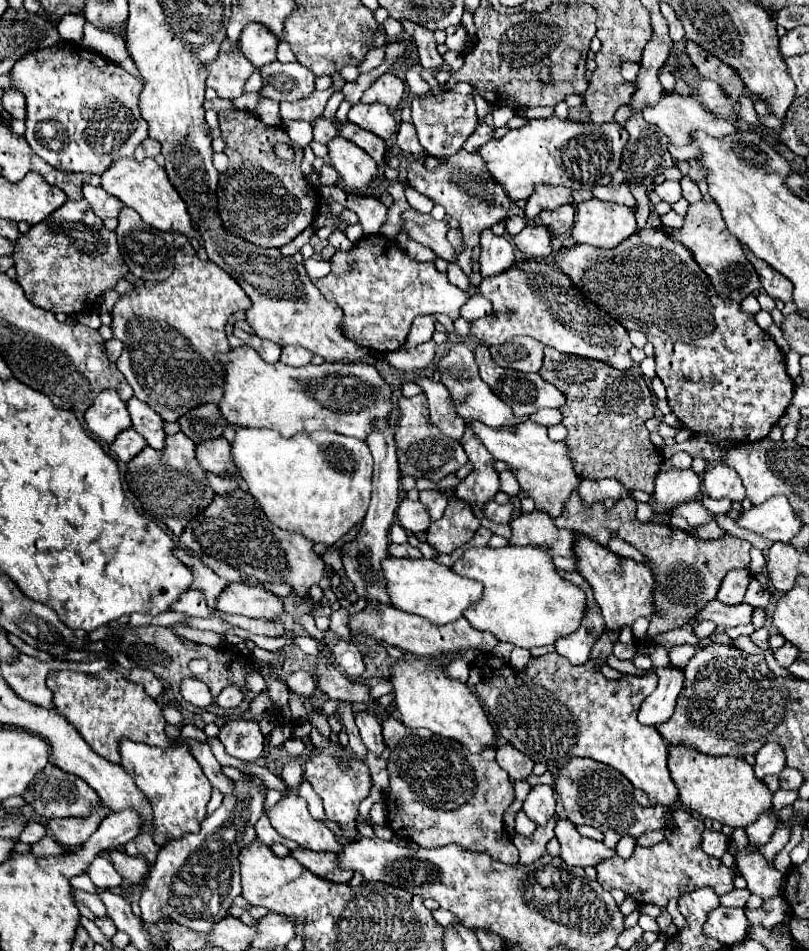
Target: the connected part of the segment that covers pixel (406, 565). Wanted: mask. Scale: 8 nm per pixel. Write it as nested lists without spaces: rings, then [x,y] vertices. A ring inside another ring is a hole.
[[[386,557],[382,561],[382,569],[388,581],[388,593],[390,593],[392,605],[396,605],[400,611],[426,617],[434,621],[436,625],[446,625],[450,621],[456,621],[458,617],[464,615],[464,611],[470,605],[474,605],[482,597],[480,581],[462,577],[454,573],[450,567],[444,567],[432,559]]]

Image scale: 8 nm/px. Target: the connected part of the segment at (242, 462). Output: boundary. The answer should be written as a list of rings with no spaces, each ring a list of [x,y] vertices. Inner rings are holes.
[[[242,427],[236,431],[236,439],[230,447],[250,495],[260,503],[264,515],[280,529],[300,533],[312,543],[324,543],[326,547],[330,547],[366,515],[372,491],[372,457],[364,441],[330,431],[298,433],[286,439],[272,429]]]

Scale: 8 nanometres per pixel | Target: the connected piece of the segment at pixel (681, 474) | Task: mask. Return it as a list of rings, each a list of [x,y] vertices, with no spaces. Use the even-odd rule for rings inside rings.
[[[668,469],[666,473],[658,473],[656,477],[656,491],[654,491],[654,501],[658,503],[660,509],[672,509],[678,503],[694,501],[702,493],[702,481],[692,469]]]

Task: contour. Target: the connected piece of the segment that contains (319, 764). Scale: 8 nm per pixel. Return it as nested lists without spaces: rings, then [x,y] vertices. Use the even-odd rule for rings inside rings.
[[[316,753],[304,767],[306,779],[310,781],[310,785],[314,787],[314,791],[320,795],[320,799],[324,801],[324,811],[326,811],[326,819],[338,821],[344,829],[344,837],[354,839],[358,835],[356,831],[356,815],[358,815],[358,805],[360,801],[370,793],[372,789],[372,777],[370,777],[370,769],[366,763],[358,761],[356,757],[350,757],[346,761],[346,765],[342,765],[334,755],[326,755],[326,753]]]

